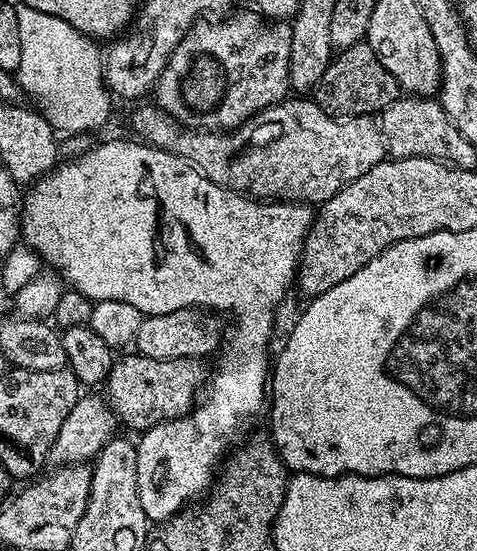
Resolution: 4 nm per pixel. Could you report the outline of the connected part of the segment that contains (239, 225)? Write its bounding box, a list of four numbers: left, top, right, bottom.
[20,139,314,523]

